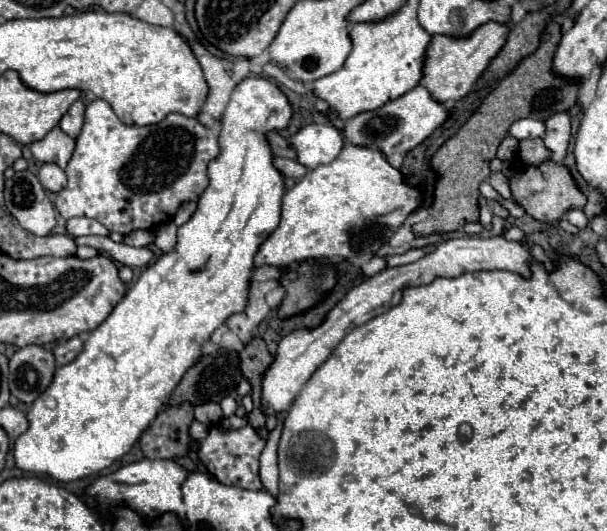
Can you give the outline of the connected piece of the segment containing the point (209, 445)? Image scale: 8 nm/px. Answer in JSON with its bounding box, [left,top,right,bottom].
[198,425,266,489]

